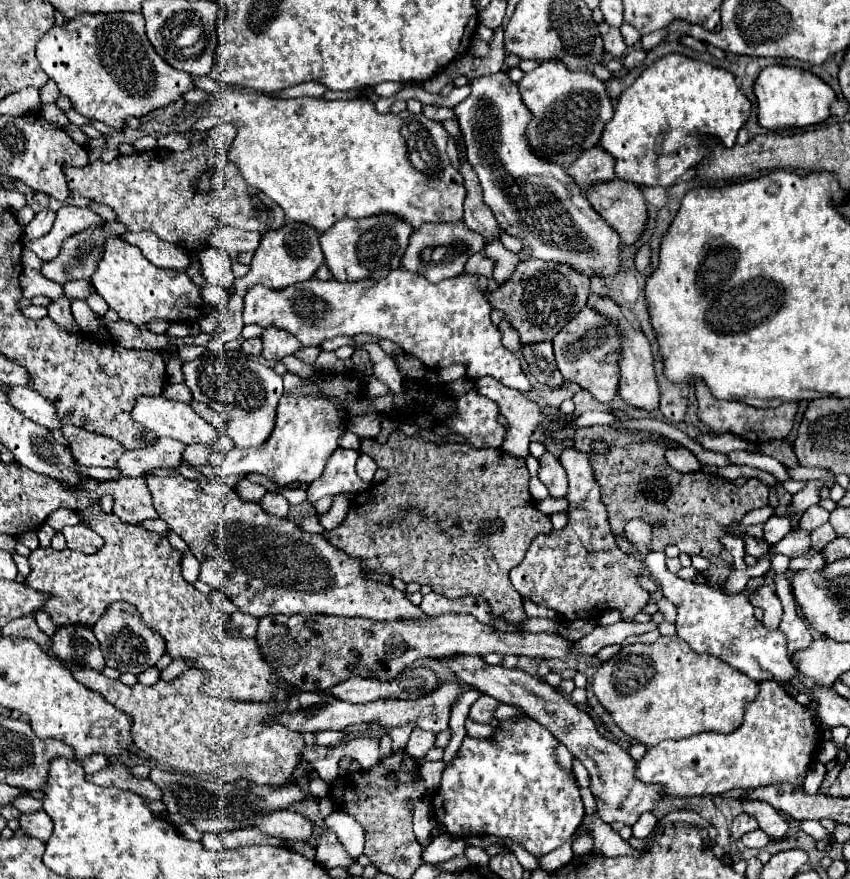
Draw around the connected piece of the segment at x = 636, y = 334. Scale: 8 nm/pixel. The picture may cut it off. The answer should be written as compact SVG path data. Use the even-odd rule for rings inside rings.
M601 298L595 306L597 312L609 316L611 320L617 320L621 332L623 334L623 358L619 360L619 370L621 370L621 384L619 384L619 396L623 398L625 404L633 406L633 408L641 408L641 410L655 410L659 408L659 384L655 378L655 364L653 364L653 352L651 352L651 344L645 338L643 332L631 328L631 324L627 322L627 318L621 314L619 306L611 300L611 298Z

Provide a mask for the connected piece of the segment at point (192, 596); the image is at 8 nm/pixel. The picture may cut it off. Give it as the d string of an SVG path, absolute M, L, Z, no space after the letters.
M93 502L87 510L83 508L81 512L75 514L79 518L91 518L91 530L105 540L99 552L87 556L73 550L37 548L27 556L31 572L25 578L25 586L37 592L45 592L49 596L49 600L43 604L41 610L45 610L51 616L55 626L81 624L93 628L99 616L105 614L109 604L127 602L139 610L141 620L151 630L161 634L161 638L165 640L165 654L169 654L171 660L187 660L193 664L191 668L197 668L207 674L207 680L201 686L201 692L205 692L207 696L217 696L221 700L235 700L235 702L273 702L275 700L273 690L285 690L287 696L299 692L291 688L289 682L283 682L277 676L277 672L273 672L273 666L269 666L263 660L255 638L231 636L229 632L231 616L225 614L221 608L217 608L217 604L213 604L207 594L201 594L199 590L195 590L193 584L185 582L185 578L181 576L183 554L175 550L163 534L149 532L139 524L125 524L117 520L117 516L103 512L99 502Z

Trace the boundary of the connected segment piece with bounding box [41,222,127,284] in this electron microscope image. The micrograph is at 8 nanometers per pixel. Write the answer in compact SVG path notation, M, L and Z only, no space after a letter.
M107 222L103 228L71 236L69 240L65 240L65 250L61 250L57 260L43 264L41 274L57 284L65 284L67 280L77 278L89 278L97 268L97 258L101 256L105 238L109 234L123 232L127 232L127 228L121 222Z

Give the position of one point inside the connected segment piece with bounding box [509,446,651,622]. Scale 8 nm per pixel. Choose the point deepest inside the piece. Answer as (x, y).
(578, 571)

